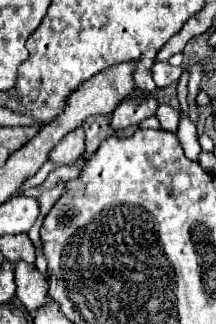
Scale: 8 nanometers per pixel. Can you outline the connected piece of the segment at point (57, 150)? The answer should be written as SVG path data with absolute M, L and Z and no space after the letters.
M78 127L74 131L70 131L50 153L50 161L58 163L58 165L68 165L72 161L76 161L80 155L84 153L84 129Z

